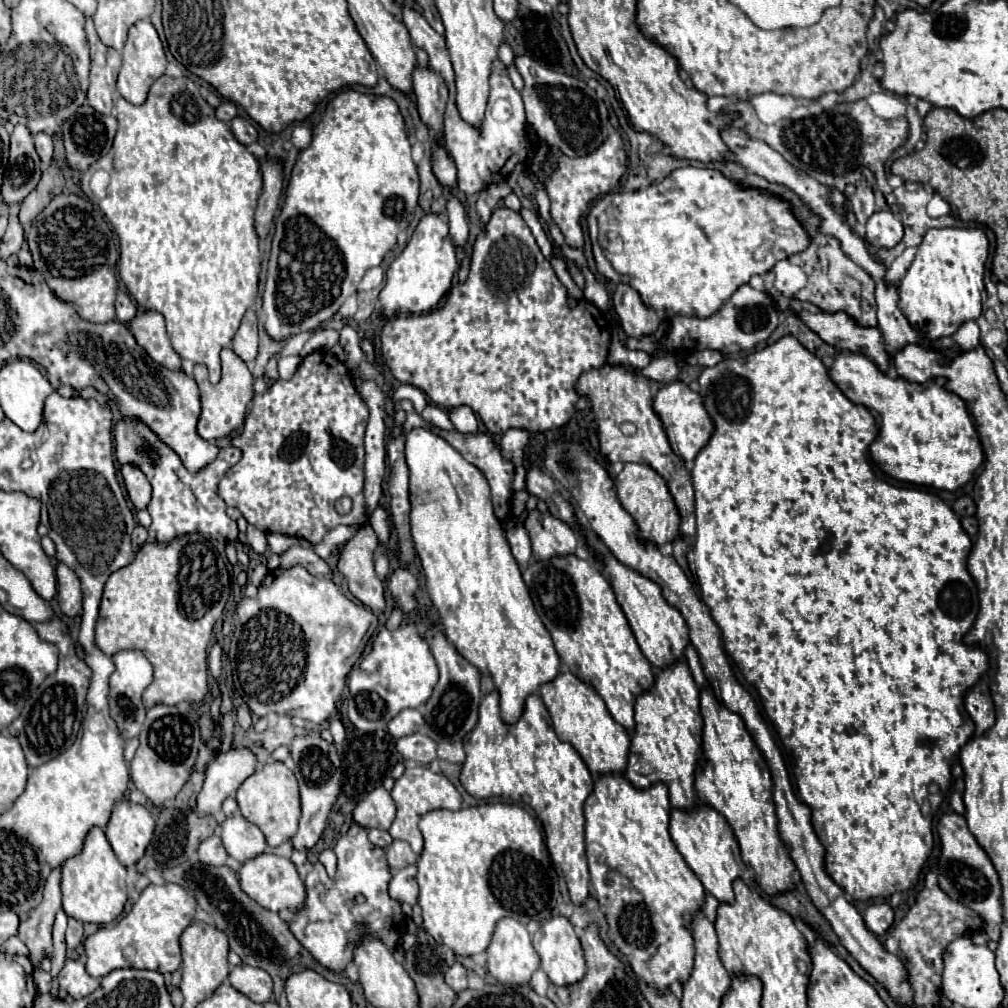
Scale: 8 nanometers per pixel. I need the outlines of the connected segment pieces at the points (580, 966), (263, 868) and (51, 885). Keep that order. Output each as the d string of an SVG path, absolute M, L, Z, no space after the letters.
M563 916L541 924L533 934L533 946L541 958L541 970L555 986L569 986L585 976L585 960L571 922Z
M259 854L247 862L241 864L239 868L239 882L241 882L241 890L253 898L257 904L261 904L263 908L267 910L273 910L273 912L279 912L283 908L289 908L289 910L299 910L305 902L305 884L301 882L299 874L297 874L297 868L291 860L283 858L283 856L277 856L277 854Z
M55 868L45 884L43 900L37 908L31 910L31 914L21 920L17 936L23 940L23 944L29 948L31 962L41 962L45 954L53 952L51 946L51 926L55 920L57 910L61 908L61 888L59 888L61 872Z

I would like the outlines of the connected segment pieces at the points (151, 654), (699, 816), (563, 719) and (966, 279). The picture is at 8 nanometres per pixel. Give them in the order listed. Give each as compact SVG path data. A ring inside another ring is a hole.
M197 532L181 536L169 544L147 542L135 554L135 560L129 566L109 576L101 598L95 644L107 656L119 650L141 650L147 656L147 660L155 668L155 678L143 692L145 708L153 708L157 704L177 706L181 702L201 702L207 694L207 648L213 638L215 620L219 620L219 616L223 614L223 608L231 594L229 580L231 578L223 556L209 538ZM179 574L197 574L197 582L181 580Z
M697 804L695 810L683 812L683 810L673 810L671 814L671 838L687 862L687 866L693 870L693 874L701 880L705 890L715 896L719 902L731 904L733 898L733 882L739 880L745 872L745 864L741 862L739 854L739 844L733 836L731 826L727 820L717 814L713 808Z
M565 670L553 682L541 686L539 694L551 714L559 740L569 742L593 774L625 774L631 738L627 730L611 718L601 696L587 682L581 682L577 676Z
M933 228L925 234L913 264L899 284L899 308L925 338L937 340L951 336L963 322L981 316L987 250L987 236L977 228Z

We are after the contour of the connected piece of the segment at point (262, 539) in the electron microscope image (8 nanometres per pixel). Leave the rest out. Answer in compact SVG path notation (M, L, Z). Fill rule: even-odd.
M247 526L247 542L257 554L263 554L267 550L267 534L255 526Z

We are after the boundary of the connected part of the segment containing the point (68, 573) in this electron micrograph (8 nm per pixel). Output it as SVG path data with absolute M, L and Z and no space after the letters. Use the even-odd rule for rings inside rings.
M63 562L57 564L57 600L59 608L67 618L81 614L81 584L77 574Z

